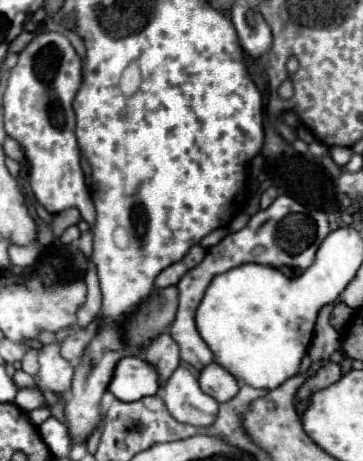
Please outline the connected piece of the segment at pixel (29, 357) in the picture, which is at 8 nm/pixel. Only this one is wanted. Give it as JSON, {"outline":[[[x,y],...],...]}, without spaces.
{"outline":[[[27,350],[27,354],[25,354],[25,358],[23,358],[23,370],[27,372],[27,374],[31,374],[33,378],[37,378],[37,374],[39,374],[39,364],[37,364],[37,350]]]}

